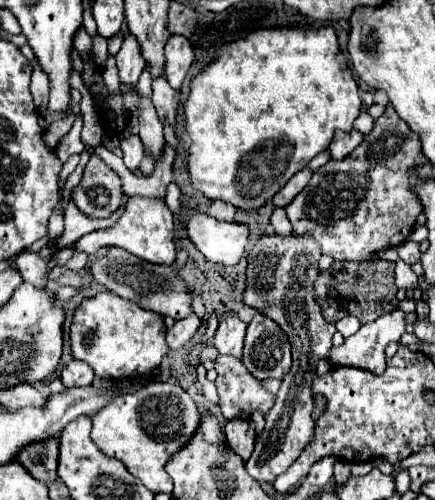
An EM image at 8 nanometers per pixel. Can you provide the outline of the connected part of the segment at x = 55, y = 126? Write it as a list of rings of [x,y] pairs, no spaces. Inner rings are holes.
[[[69,114],[66,118],[62,120],[54,121],[44,135],[44,141],[50,149],[55,149],[59,140],[66,135],[72,127],[77,114]]]

